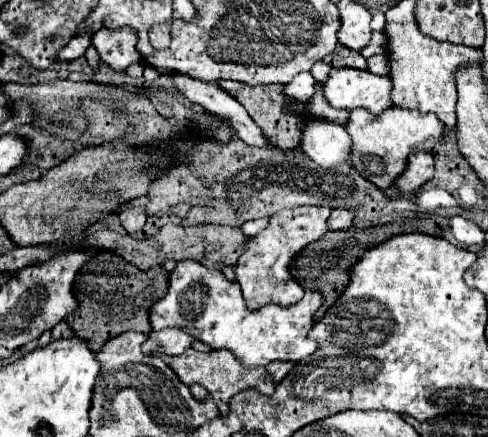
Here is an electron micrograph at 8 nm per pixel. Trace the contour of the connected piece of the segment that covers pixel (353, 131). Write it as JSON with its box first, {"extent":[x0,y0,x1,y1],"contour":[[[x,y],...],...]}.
{"extent":[345,106,445,190],"contour":[[[391,106],[375,116],[363,108],[351,110],[345,130],[349,132],[353,142],[353,150],[351,150],[353,168],[365,180],[369,180],[381,190],[395,184],[395,178],[405,170],[407,156],[415,152],[419,144],[431,150],[443,140],[443,134],[445,134],[445,126],[441,126],[441,122],[433,114],[419,114],[419,110],[409,110],[399,106]]]}

